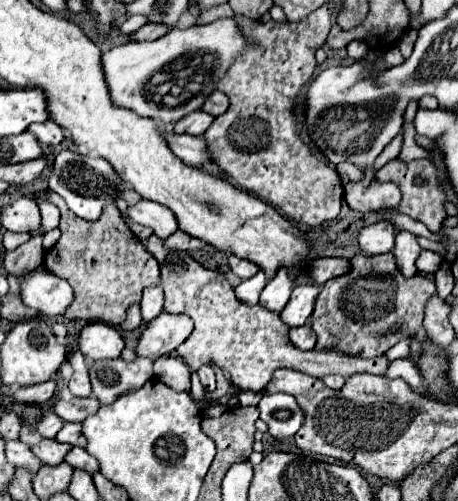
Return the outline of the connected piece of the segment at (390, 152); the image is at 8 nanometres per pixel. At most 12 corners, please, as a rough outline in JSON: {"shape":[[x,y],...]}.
{"shape":[[405,128],[395,140],[381,152],[375,168],[385,166],[389,160],[397,158],[403,146]]}

